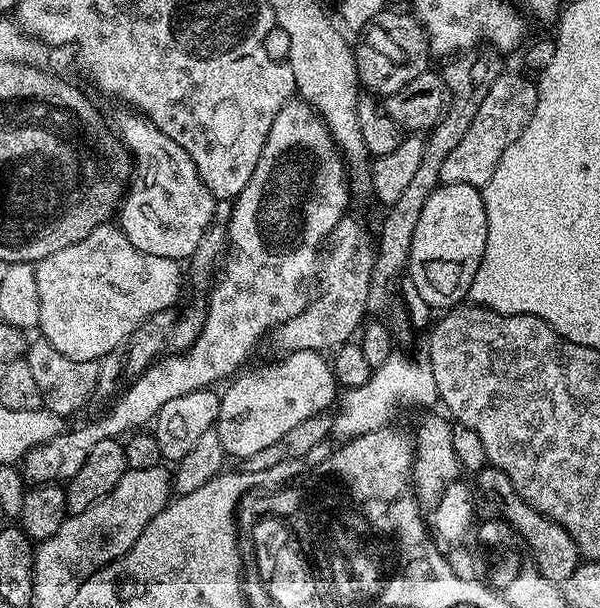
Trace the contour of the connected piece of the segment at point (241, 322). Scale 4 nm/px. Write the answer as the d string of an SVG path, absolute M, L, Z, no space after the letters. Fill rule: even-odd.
M302 99L288 101L279 111L279 115L275 115L275 123L271 123L267 143L263 143L263 155L259 155L259 163L255 163L255 171L251 171L247 187L243 187L241 194L232 202L233 210L227 213L227 252L223 257L225 270L218 275L217 282L216 277L212 282L213 290L209 297L207 296L205 326L203 331L199 331L195 343L190 349L170 352L170 357L157 357L153 364L116 398L113 410L103 414L98 421L89 421L82 429L70 428L55 435L55 439L35 446L23 458L25 481L33 485L68 483L75 471L83 467L95 443L103 443L103 439L108 437L120 438L120 433L129 435L134 431L144 430L156 421L163 403L179 399L179 395L187 395L187 391L208 389L216 386L216 381L224 382L232 378L246 364L244 361L252 355L253 348L264 337L266 340L267 335L272 334L278 325L295 319L295 315L308 307L311 300L309 280L316 269L318 272L319 254L326 242L332 238L342 217L346 216L348 209L345 208L349 201L351 202L351 194L347 184L345 159L338 151L329 128L325 126L325 120L309 102Z

